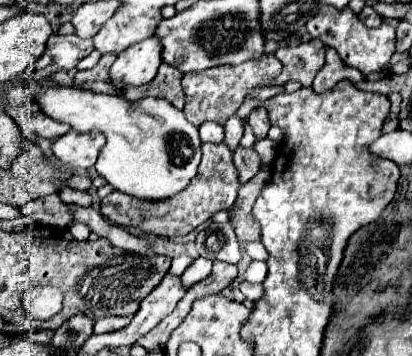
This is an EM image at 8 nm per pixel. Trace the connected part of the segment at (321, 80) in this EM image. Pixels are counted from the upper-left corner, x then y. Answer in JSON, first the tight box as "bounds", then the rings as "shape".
{"bounds":[314,46,365,92],"shape":[[[326,46],[326,64],[320,69],[316,78],[314,78],[314,90],[316,92],[324,92],[328,88],[332,88],[336,82],[340,80],[352,80],[352,82],[360,82],[365,80],[365,76],[358,72],[358,69],[348,67],[340,60],[340,56],[336,54],[336,50]]]}

